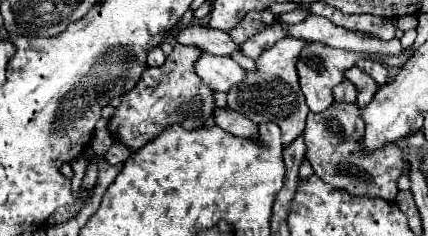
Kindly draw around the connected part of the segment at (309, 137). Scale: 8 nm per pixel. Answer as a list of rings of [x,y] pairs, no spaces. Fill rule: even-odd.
[[[340,102],[332,104],[320,114],[308,114],[304,142],[306,142],[306,158],[312,164],[318,178],[332,184],[334,188],[342,188],[350,194],[378,196],[384,200],[394,200],[398,194],[396,180],[402,174],[402,152],[398,144],[388,144],[382,150],[372,154],[360,152],[360,134],[364,134],[364,122],[360,118],[360,108],[356,104]]]

